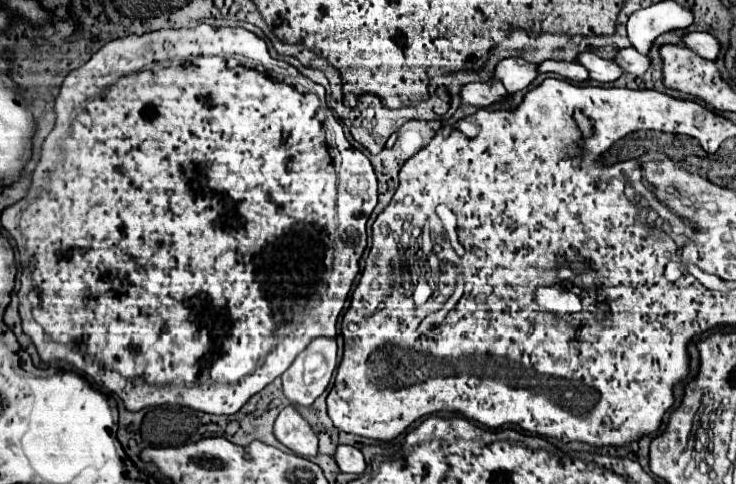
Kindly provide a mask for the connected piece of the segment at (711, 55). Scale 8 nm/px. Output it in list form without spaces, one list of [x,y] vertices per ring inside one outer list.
[[[692,32],[684,36],[684,42],[690,50],[694,50],[696,54],[700,54],[702,58],[708,60],[716,60],[720,54],[720,40],[714,38],[708,32]]]

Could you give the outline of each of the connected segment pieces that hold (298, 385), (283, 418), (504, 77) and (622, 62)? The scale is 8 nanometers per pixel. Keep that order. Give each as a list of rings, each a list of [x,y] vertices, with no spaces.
[[[316,338],[282,374],[284,396],[292,404],[310,406],[330,384],[336,368],[336,340]]]
[[[286,406],[278,414],[274,424],[274,436],[288,450],[302,458],[314,458],[318,454],[318,436],[294,406]]]
[[[506,58],[496,66],[492,78],[504,82],[510,94],[528,88],[538,76],[538,64],[526,62],[524,58]]]
[[[634,48],[618,50],[616,62],[618,62],[618,66],[622,66],[622,70],[626,74],[634,74],[634,76],[642,76],[650,68],[650,58],[644,56],[644,54],[640,54]]]

